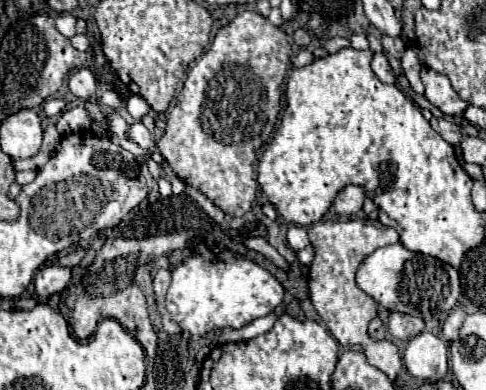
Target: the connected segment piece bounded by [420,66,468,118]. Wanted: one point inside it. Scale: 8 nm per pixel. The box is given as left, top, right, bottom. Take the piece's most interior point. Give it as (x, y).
(437, 90)

